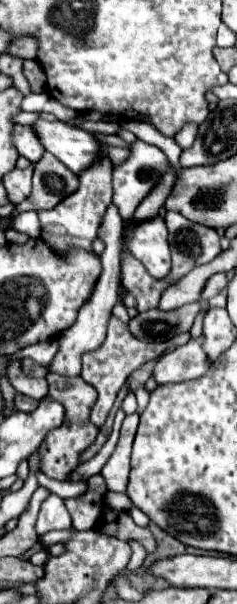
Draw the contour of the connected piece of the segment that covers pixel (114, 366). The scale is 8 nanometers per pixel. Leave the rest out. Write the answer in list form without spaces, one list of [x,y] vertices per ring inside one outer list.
[[[111,316],[109,320],[109,328],[107,328],[107,338],[105,342],[101,344],[101,348],[93,350],[93,352],[87,352],[83,354],[83,370],[81,370],[81,378],[85,382],[89,382],[95,390],[97,390],[97,402],[95,406],[91,408],[91,414],[89,414],[89,420],[91,424],[95,424],[97,428],[103,426],[115,398],[117,398],[117,392],[121,390],[121,386],[127,382],[129,374],[137,368],[141,368],[145,362],[149,360],[155,360],[159,358],[163,352],[175,348],[175,346],[181,346],[189,340],[189,334],[181,334],[177,338],[171,338],[169,342],[143,342],[143,340],[137,340],[131,332],[129,332],[129,326],[121,320],[117,320],[115,316]]]

